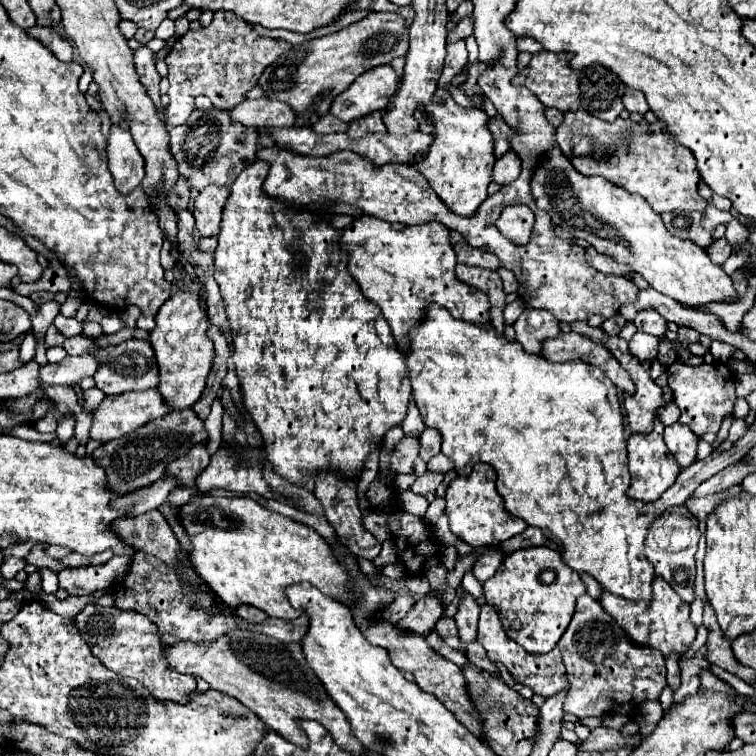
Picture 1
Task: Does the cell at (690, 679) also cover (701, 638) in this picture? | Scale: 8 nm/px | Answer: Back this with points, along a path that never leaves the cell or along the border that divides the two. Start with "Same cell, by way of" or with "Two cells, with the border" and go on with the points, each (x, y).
Two cells, with the border (679, 659), (688, 660), (688, 658), (692, 658), (702, 646), (706, 645)

